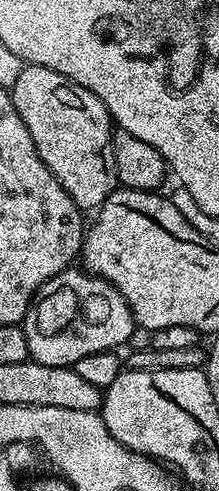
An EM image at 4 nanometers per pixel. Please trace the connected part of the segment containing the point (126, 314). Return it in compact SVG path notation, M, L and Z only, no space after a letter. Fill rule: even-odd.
M84 269L60 271L37 288L23 326L29 359L52 367L72 367L87 353L121 349L135 332L133 314L124 297L112 283Z

